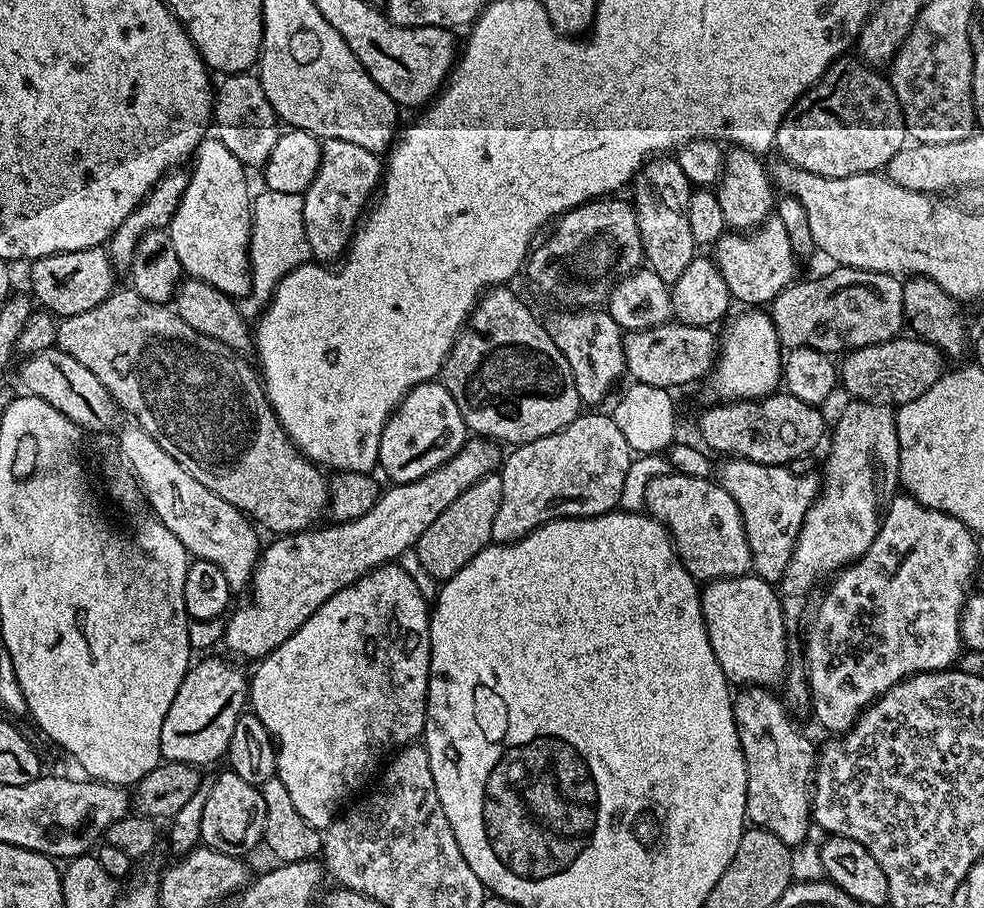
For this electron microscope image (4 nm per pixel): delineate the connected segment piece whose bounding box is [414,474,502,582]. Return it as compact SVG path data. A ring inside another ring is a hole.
M498 474L483 476L478 484L468 488L418 538L415 551L433 580L443 582L451 578L471 556L493 543L492 531L494 518L498 514L498 506L502 506L502 478Z

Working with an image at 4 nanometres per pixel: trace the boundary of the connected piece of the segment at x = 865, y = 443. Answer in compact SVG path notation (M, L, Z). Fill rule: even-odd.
M853 399L852 404L848 404L840 412L840 417L836 420L836 429L831 429L830 440L832 436L832 445L828 448L828 461L824 464L824 476L822 475L822 483L816 500L810 506L810 510L806 514L806 518L802 522L802 530L798 534L798 542L794 546L794 554L790 558L790 562L784 571L784 579L779 585L778 591L782 597L784 606L784 615L789 621L796 620L804 612L804 595L819 582L823 576L831 577L833 574L839 573L848 567L854 560L860 560L866 554L866 550L870 548L870 542L874 540L880 529L882 513L885 511L886 505L892 499L900 484L900 447L898 446L898 434L896 433L896 418L893 409L886 404L874 404L870 400Z

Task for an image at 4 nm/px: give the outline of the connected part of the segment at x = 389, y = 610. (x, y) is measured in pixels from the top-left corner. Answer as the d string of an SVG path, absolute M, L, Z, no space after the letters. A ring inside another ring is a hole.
M399 563L383 564L381 568L366 573L362 579L356 580L350 586L338 590L338 594L331 596L291 638L282 642L257 663L260 665L257 666L256 673L254 671L251 673L250 708L262 722L262 726L266 726L266 730L276 743L276 776L282 782L282 786L286 786L286 791L289 792L294 807L298 809L298 814L302 814L302 818L310 826L321 830L328 828L341 811L340 803L348 799L351 801L361 791L359 788L368 779L369 781L373 779L374 773L381 767L382 761L389 753L421 739L428 705L428 675L432 649L428 629L429 615L429 601L420 593L410 574L406 574L406 570L402 570Z

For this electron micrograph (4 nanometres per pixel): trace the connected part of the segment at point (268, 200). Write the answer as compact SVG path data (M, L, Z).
M267 190L261 191L261 196L258 195L252 202L252 233L250 234L250 246L248 247L248 263L252 269L252 291L250 293L251 299L256 299L261 306L267 305L272 299L275 290L280 285L280 281L285 276L295 272L297 268L301 267L305 263L304 259L309 259L310 253L308 250L308 239L306 238L306 226L304 225L304 219L302 218L302 206L304 205L304 198L301 194L282 194L281 192L270 192Z

